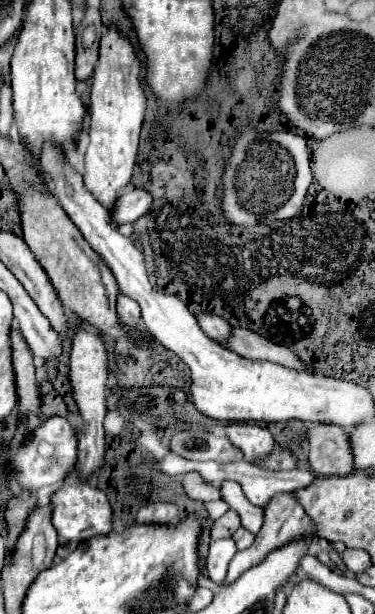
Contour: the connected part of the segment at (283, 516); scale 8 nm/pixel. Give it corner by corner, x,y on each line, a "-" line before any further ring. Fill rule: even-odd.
281,494
277,496
277,500
273,500
273,504
269,504
269,508
265,508
265,522
263,522
263,528
259,530
259,534
255,536
255,542
251,548
243,550
243,552
237,552
229,564
229,572
223,580
223,586
229,586
233,584
245,570
261,564
267,554
271,554
275,548
281,548
283,544
291,544
295,540
313,540
317,542
319,536
317,536
317,524
313,522
313,518
309,518
305,514
305,510
301,508
301,504
297,504
297,500
293,500
291,494

